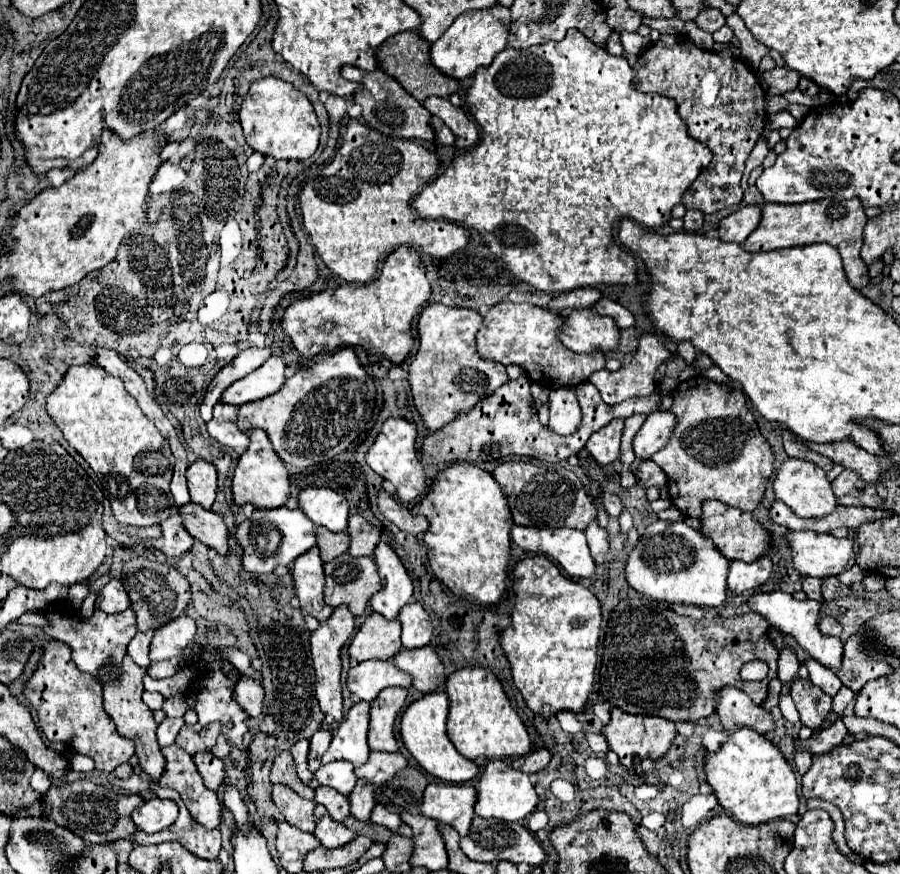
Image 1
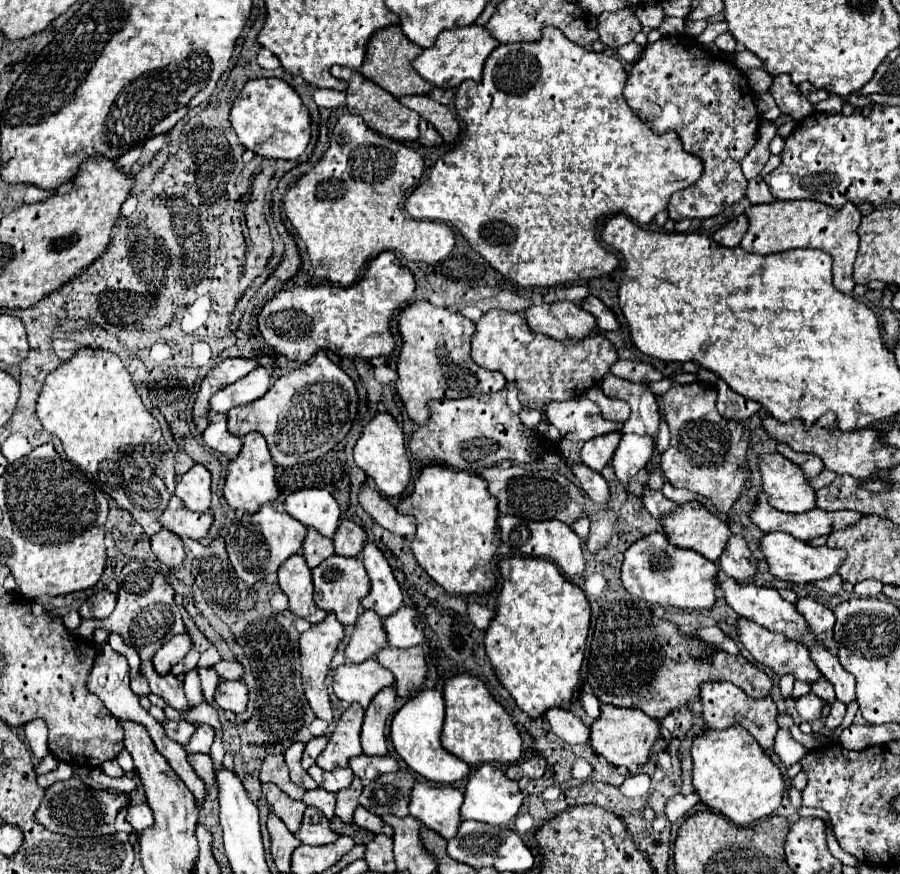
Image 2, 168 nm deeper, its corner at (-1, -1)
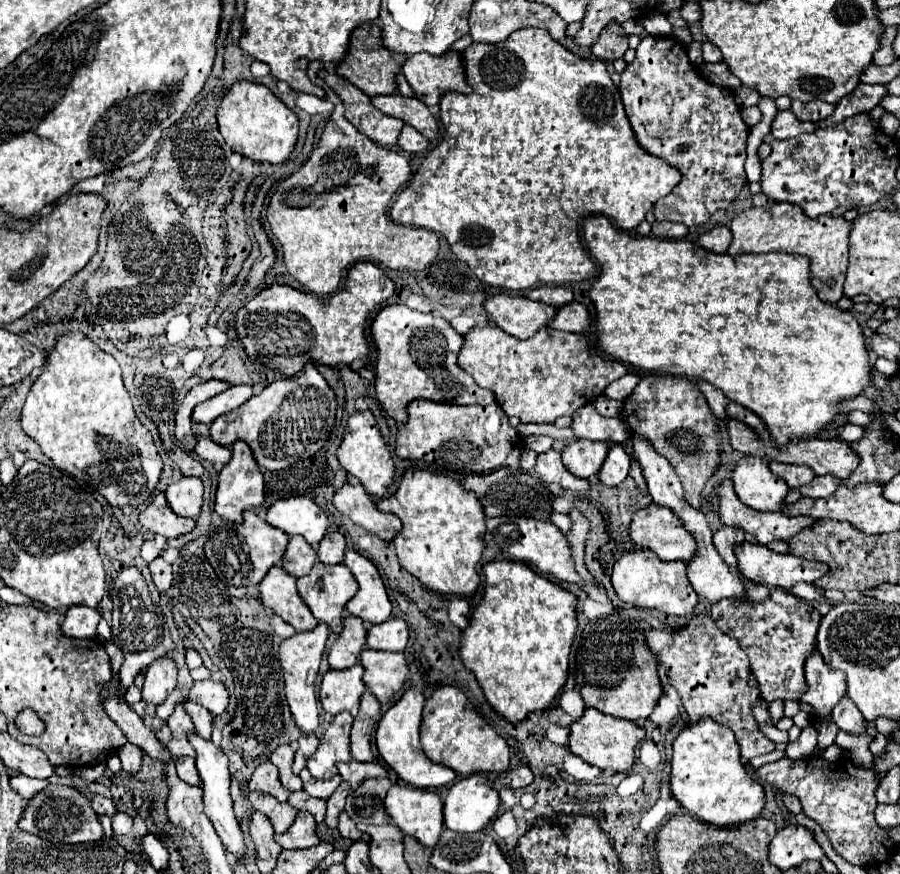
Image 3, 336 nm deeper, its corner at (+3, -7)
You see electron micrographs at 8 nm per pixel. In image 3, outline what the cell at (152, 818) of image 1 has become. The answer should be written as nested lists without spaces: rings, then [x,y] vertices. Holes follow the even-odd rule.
[[[117,812],[115,816],[113,816],[113,832],[115,834],[129,834],[129,830],[131,830],[131,826],[133,826],[133,818],[131,816],[127,816],[127,814],[123,814],[123,812]]]

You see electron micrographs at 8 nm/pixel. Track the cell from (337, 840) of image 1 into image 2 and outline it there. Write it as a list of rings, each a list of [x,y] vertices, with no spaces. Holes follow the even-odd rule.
[[[307,808],[305,810],[305,818],[303,818],[303,826],[301,830],[295,834],[303,844],[309,846],[325,846],[325,844],[333,844],[335,838],[339,838],[339,834],[335,834],[329,828],[329,818],[325,818],[321,814],[321,810],[315,808]]]

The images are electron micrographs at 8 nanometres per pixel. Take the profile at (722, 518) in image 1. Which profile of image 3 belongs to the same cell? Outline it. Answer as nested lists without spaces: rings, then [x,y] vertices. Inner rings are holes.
[[[649,504],[633,514],[629,524],[629,540],[645,550],[655,552],[661,560],[691,560],[695,540],[679,524],[669,508]]]

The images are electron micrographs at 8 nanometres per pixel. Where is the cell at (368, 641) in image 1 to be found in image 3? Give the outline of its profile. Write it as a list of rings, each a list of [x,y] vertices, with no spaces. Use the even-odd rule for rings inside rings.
[[[357,616],[343,618],[343,632],[329,650],[329,666],[333,670],[345,670],[359,662],[359,652],[365,648],[365,626]]]

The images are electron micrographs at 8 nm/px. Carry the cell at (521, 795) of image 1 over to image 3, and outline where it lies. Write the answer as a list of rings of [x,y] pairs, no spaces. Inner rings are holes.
[[[483,774],[455,782],[443,798],[443,824],[453,832],[479,832],[499,810],[499,796]]]

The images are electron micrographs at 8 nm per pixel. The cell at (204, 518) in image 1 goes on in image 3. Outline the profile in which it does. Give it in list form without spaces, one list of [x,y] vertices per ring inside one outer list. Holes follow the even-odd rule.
[[[161,492],[139,514],[139,522],[145,530],[161,534],[165,538],[177,538],[195,528],[193,518],[181,518],[181,516],[173,514],[173,510],[169,508],[169,504],[165,500],[165,494],[161,494]]]

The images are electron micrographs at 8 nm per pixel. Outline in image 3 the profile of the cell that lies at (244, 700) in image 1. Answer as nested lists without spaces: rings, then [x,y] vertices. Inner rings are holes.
[[[203,680],[203,682],[193,682],[189,690],[189,700],[205,706],[213,716],[223,714],[229,698],[227,698],[227,688],[221,682],[215,680]]]

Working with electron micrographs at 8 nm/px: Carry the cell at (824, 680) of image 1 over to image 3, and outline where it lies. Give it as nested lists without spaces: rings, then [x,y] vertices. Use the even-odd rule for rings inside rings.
[[[769,588],[769,596],[763,602],[745,600],[719,600],[711,604],[711,620],[715,626],[739,642],[751,662],[753,676],[759,684],[759,698],[765,702],[773,700],[799,700],[805,688],[805,660],[809,648],[815,648],[815,636],[821,622],[817,608],[805,600],[783,592],[781,588]]]

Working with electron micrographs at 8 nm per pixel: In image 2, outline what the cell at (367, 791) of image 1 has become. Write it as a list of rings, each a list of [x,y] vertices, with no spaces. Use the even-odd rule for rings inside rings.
[[[359,778],[353,780],[353,784],[347,790],[337,792],[337,808],[335,814],[343,820],[343,822],[353,822],[353,814],[355,808],[359,806],[359,794],[361,794],[363,786],[359,782]]]

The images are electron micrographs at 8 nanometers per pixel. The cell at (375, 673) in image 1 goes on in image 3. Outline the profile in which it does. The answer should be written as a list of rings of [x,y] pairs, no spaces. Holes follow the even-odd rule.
[[[355,664],[347,670],[329,670],[323,676],[319,700],[327,714],[339,714],[343,710],[357,716],[359,696],[365,692],[363,684],[363,666]]]

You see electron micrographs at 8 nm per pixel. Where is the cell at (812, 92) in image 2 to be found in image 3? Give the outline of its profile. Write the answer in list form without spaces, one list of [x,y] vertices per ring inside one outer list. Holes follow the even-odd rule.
[[[795,100],[793,106],[791,106],[797,120],[809,120],[809,122],[819,122],[819,120],[831,116],[833,108],[835,108],[835,104],[827,104],[827,102],[821,102],[821,100],[811,100],[807,104]]]

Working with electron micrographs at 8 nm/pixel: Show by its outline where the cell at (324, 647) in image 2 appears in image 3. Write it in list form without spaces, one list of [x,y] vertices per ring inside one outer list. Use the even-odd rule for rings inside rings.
[[[319,624],[317,628],[309,632],[293,634],[291,638],[283,640],[279,646],[279,662],[281,662],[283,678],[285,678],[285,698],[287,698],[291,716],[303,734],[313,734],[319,726],[319,712],[317,712],[317,700],[315,700],[315,678],[319,672],[327,636],[329,636],[327,624]]]

